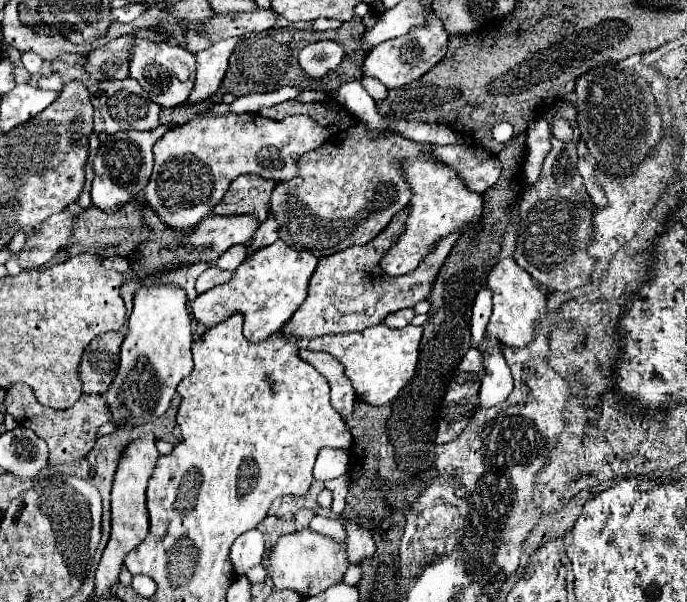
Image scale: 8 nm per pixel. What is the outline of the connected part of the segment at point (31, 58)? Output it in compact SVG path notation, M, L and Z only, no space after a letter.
M24 51L22 53L22 65L32 73L32 75L40 75L40 69L42 69L42 57L32 53L32 51Z

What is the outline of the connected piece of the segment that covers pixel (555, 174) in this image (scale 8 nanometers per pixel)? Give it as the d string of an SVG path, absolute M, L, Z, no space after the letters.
M550 133L552 149L546 155L542 163L540 179L528 189L520 199L520 229L518 229L518 241L516 241L516 253L514 261L530 273L534 281L540 283L544 289L556 289L556 291L572 291L576 287L582 287L590 281L590 273L594 267L594 257L586 253L588 249L588 217L592 217L592 199L588 197L582 177L576 169L578 155L576 155L576 143L566 143L556 139Z

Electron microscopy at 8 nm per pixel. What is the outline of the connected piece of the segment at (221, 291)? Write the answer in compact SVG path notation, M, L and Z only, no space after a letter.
M278 239L276 243L258 249L252 257L248 257L236 269L232 281L200 293L190 303L192 313L196 321L200 321L204 327L222 321L232 313L244 313L244 337L248 337L248 341L252 343L262 341L264 337L276 333L286 321L290 321L296 309L304 303L308 295L308 281L316 265L316 255L308 251L296 251Z

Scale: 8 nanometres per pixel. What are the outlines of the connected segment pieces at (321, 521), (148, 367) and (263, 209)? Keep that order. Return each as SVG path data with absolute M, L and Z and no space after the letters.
M316 515L316 517L310 521L310 529L312 529L312 531L318 531L320 535L338 539L338 541L344 541L344 539L346 539L346 529L344 529L344 525L342 525L338 519L332 519L332 517Z
M158 285L158 287L138 289L134 295L134 311L128 319L128 335L124 337L124 343L120 347L120 367L110 389L104 393L112 421L116 423L118 429L144 425L152 419L162 417L168 411L178 383L186 375L192 373L194 363L192 363L190 345L192 345L192 327L190 327L190 317L186 311L184 289L176 285Z
M244 175L238 177L220 205L212 209L214 215L256 215L258 223L268 219L268 201L274 189L274 181L264 181L260 177Z

